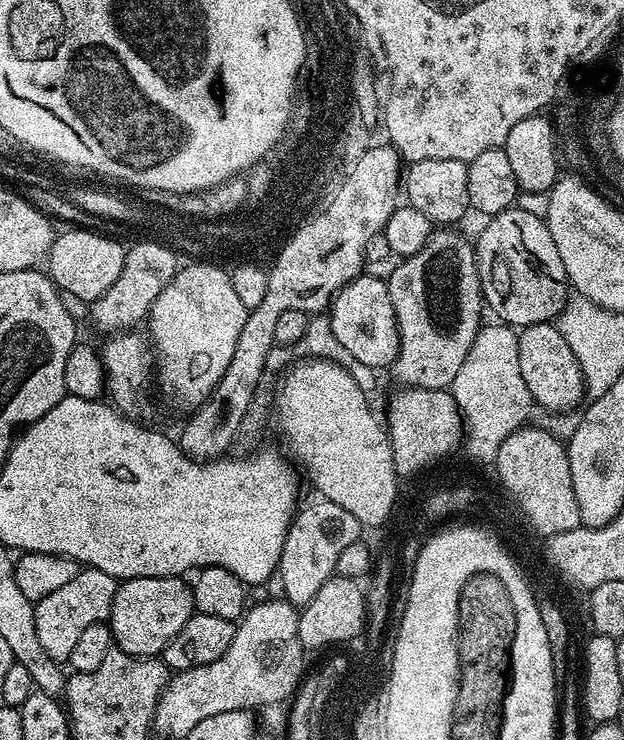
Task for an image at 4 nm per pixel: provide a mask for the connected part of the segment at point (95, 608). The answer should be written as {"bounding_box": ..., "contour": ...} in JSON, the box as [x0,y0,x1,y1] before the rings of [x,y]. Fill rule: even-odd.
{"bounding_box":[34,566,117,662],"contour":[[[84,566],[78,575],[66,582],[66,586],[54,590],[54,594],[46,594],[46,598],[35,601],[34,623],[38,639],[42,642],[42,650],[46,650],[50,658],[67,662],[78,637],[87,627],[105,623],[111,617],[117,583],[115,576],[97,568]]]}

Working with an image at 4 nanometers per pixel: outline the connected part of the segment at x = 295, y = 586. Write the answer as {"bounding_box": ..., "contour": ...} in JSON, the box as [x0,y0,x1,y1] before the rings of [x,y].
{"bounding_box":[278,498,362,606],"contour":[[[316,498],[313,504],[308,504],[293,515],[292,525],[288,528],[286,542],[282,546],[278,581],[283,599],[291,604],[303,606],[322,590],[324,583],[334,575],[336,563],[346,546],[357,543],[361,539],[362,526],[350,510],[342,510],[338,502],[330,502]]]}

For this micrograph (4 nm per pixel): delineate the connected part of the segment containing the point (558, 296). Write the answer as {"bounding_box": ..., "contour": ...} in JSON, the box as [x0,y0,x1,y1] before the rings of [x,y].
{"bounding_box":[474,206,570,329],"contour":[[[517,206],[508,208],[504,212],[499,212],[497,216],[491,217],[487,221],[488,224],[480,232],[480,237],[475,237],[474,247],[476,249],[476,265],[478,266],[478,278],[480,279],[480,290],[484,293],[484,303],[490,309],[497,321],[503,322],[509,326],[515,326],[517,329],[525,328],[531,324],[546,324],[555,321],[564,307],[564,303],[570,294],[568,285],[568,275],[562,266],[562,258],[558,254],[558,246],[554,246],[554,238],[550,238],[550,230],[547,223],[541,217],[527,213]]]}

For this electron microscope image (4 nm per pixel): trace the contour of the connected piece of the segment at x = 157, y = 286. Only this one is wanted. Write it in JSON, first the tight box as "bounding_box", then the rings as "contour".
{"bounding_box":[90,238,178,334],"contour":[[[144,238],[141,244],[129,247],[124,253],[122,274],[118,274],[118,282],[102,294],[102,298],[91,301],[90,317],[104,334],[115,334],[137,327],[139,320],[143,321],[154,306],[158,294],[176,276],[178,271],[177,253],[167,245],[157,242],[152,238]]]}

